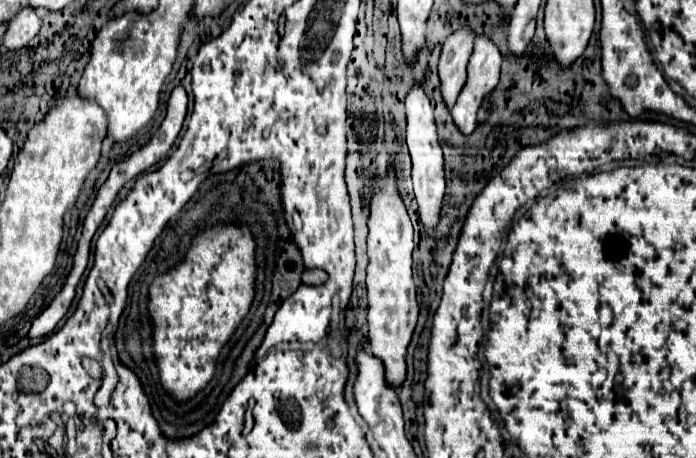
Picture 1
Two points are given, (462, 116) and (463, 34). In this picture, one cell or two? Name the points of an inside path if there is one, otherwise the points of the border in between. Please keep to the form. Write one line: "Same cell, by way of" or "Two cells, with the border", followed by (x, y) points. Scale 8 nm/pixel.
Two cells, with the border (450, 110), (455, 106), (457, 97), (465, 86), (469, 59), (473, 54), (476, 37)

